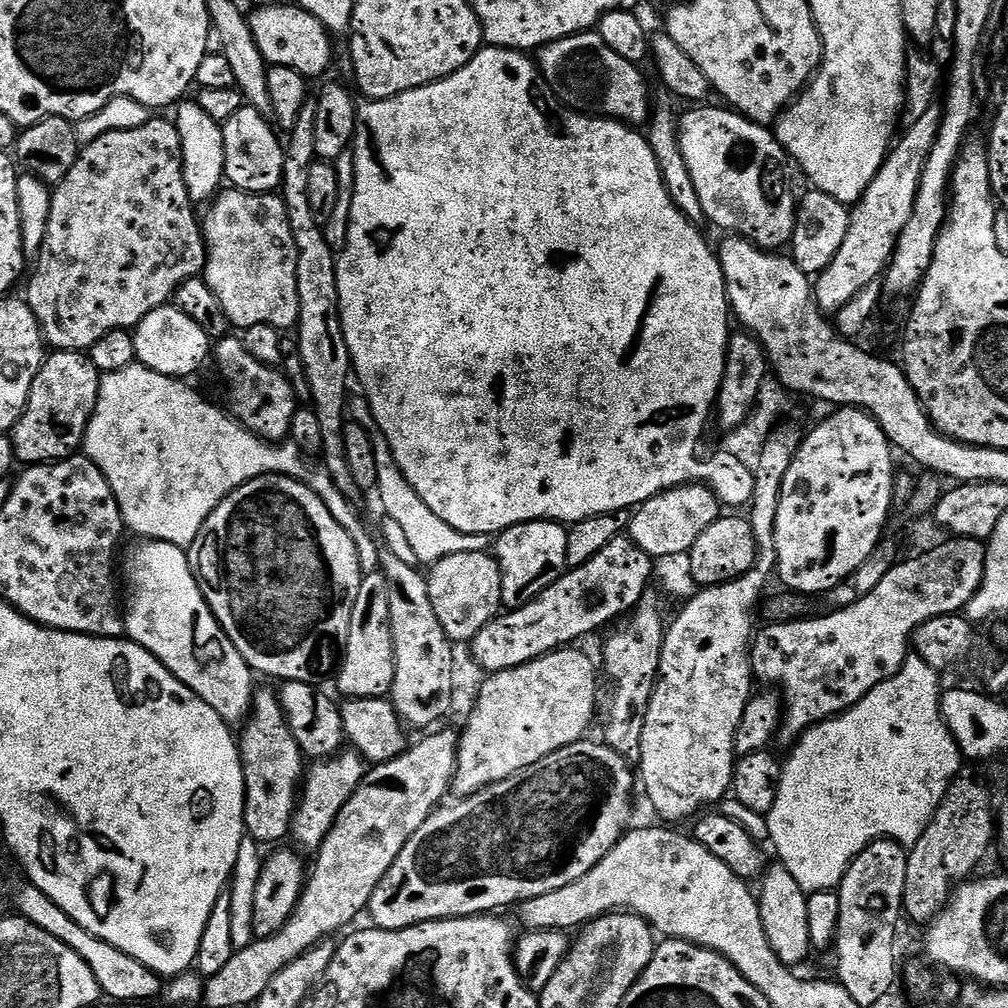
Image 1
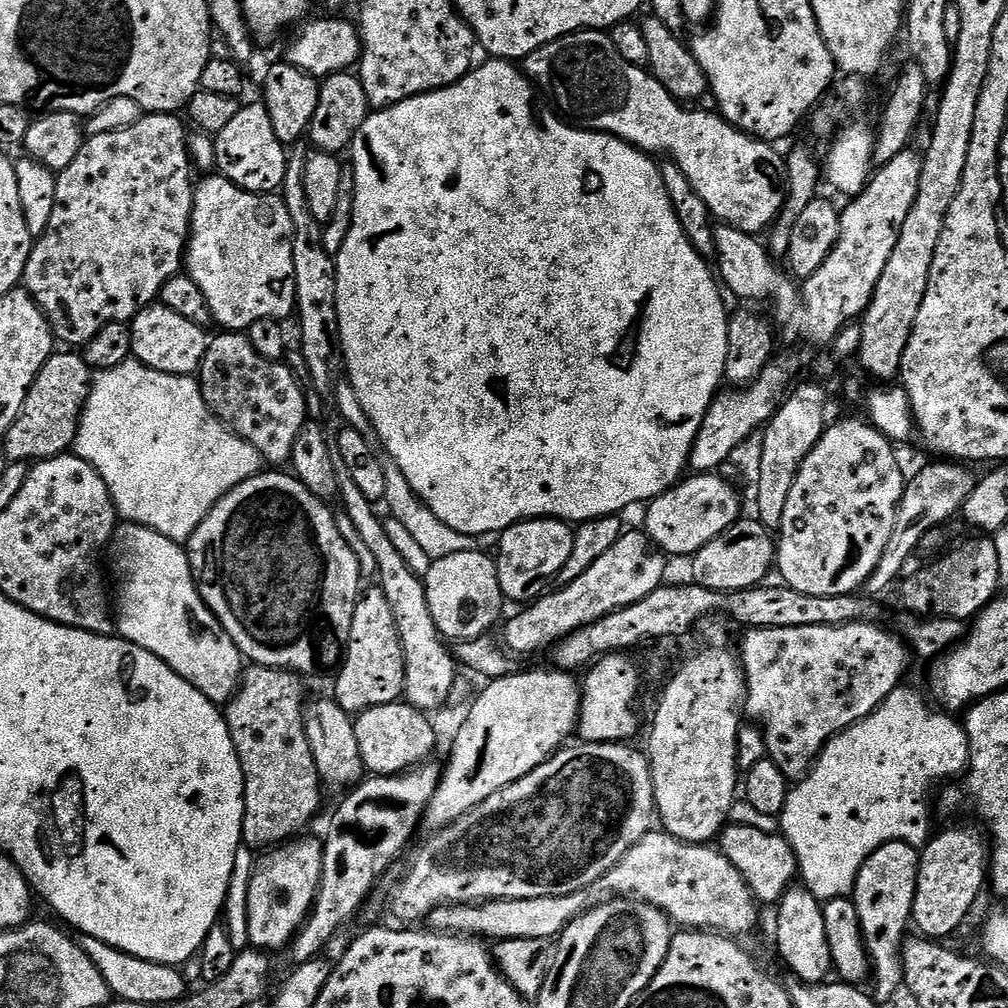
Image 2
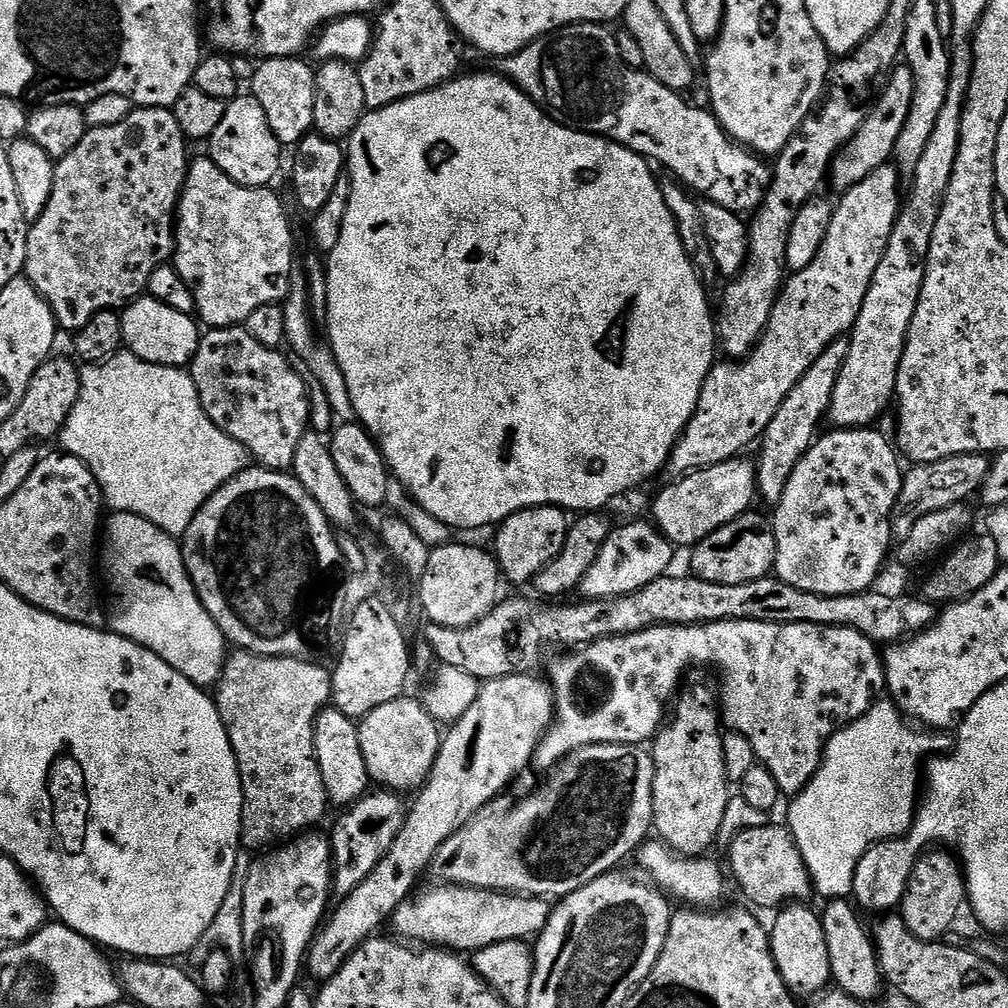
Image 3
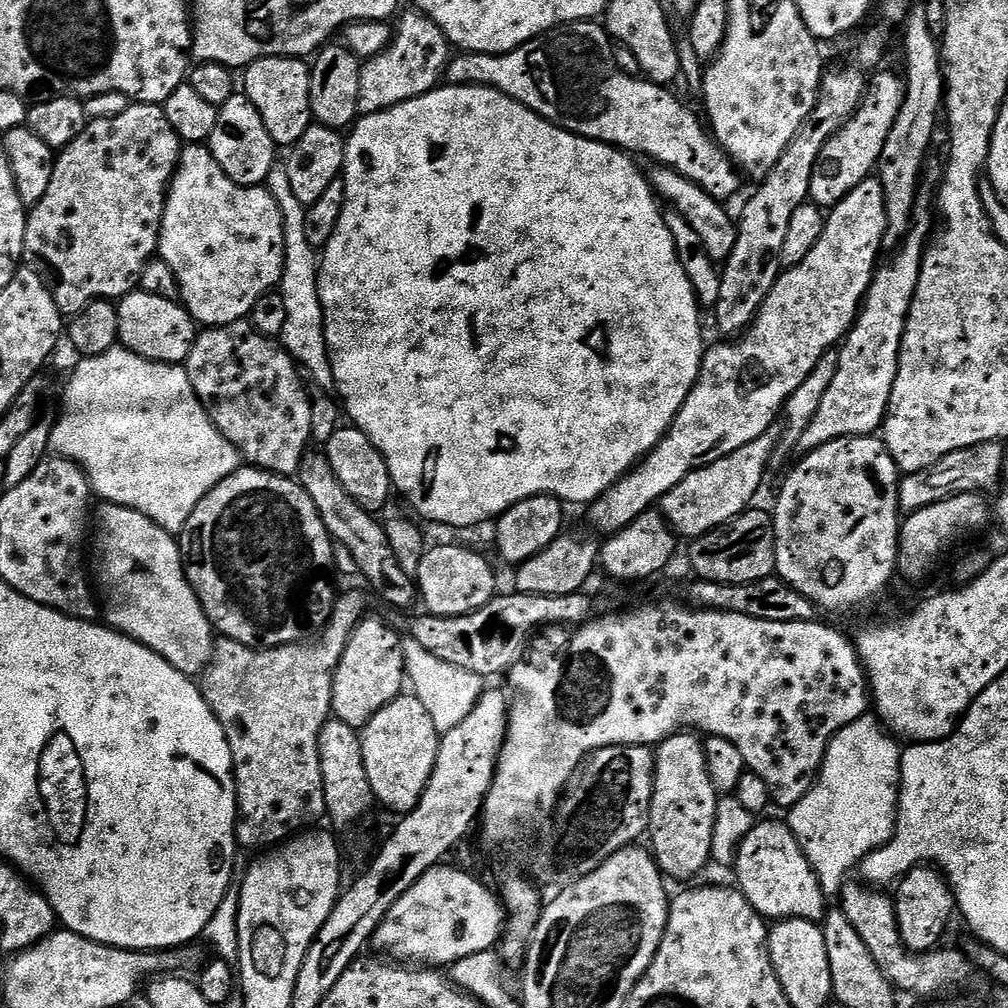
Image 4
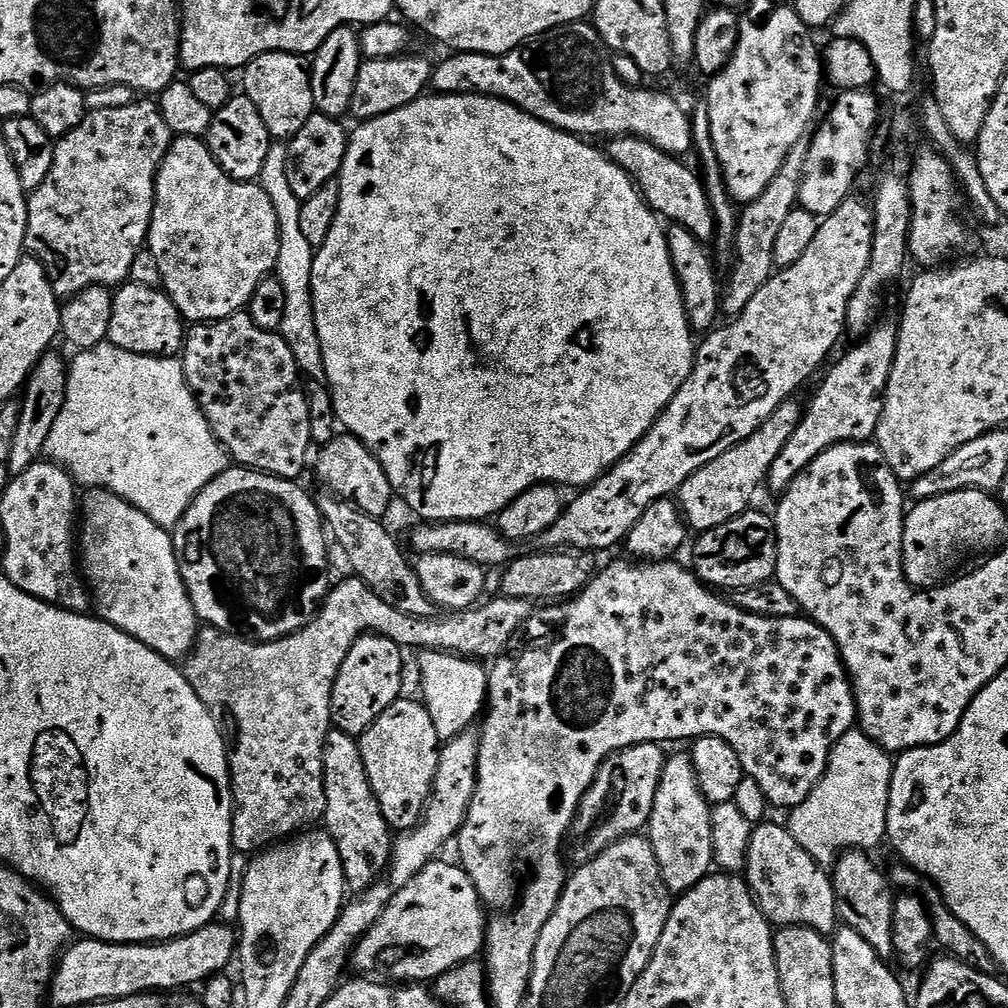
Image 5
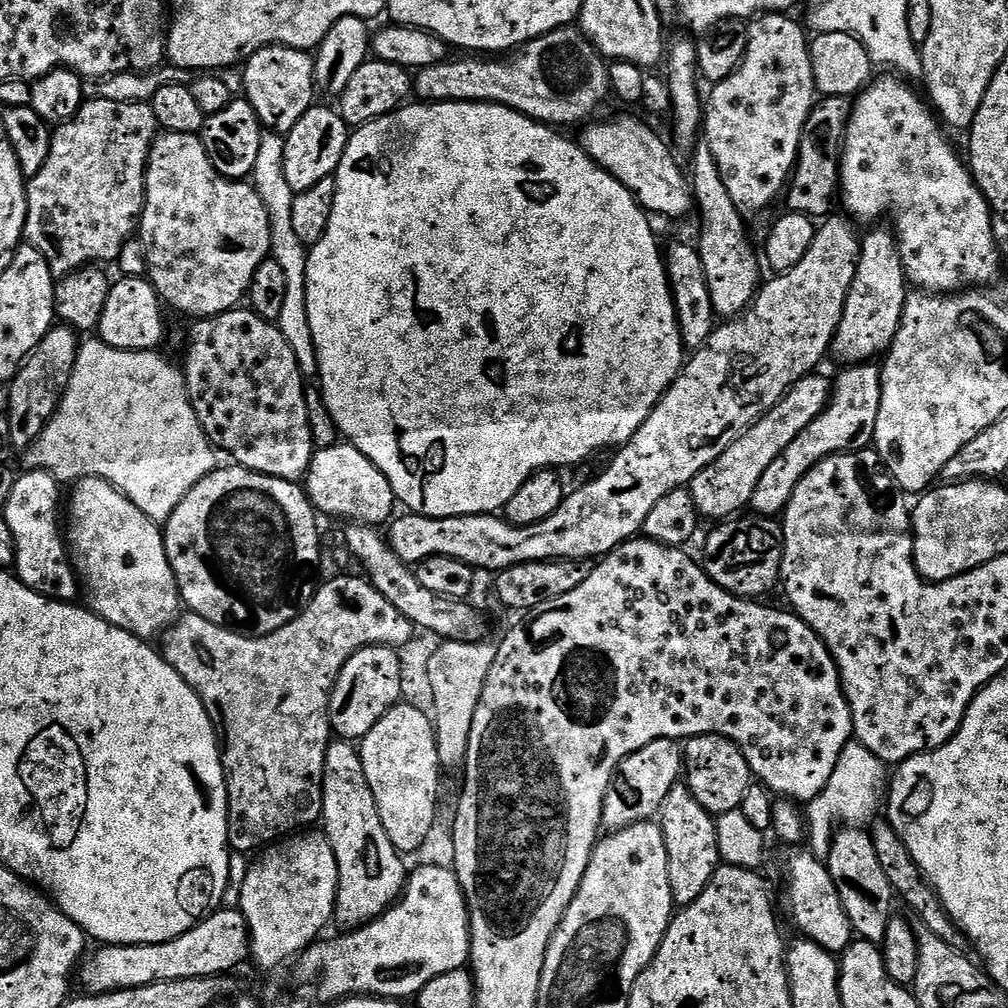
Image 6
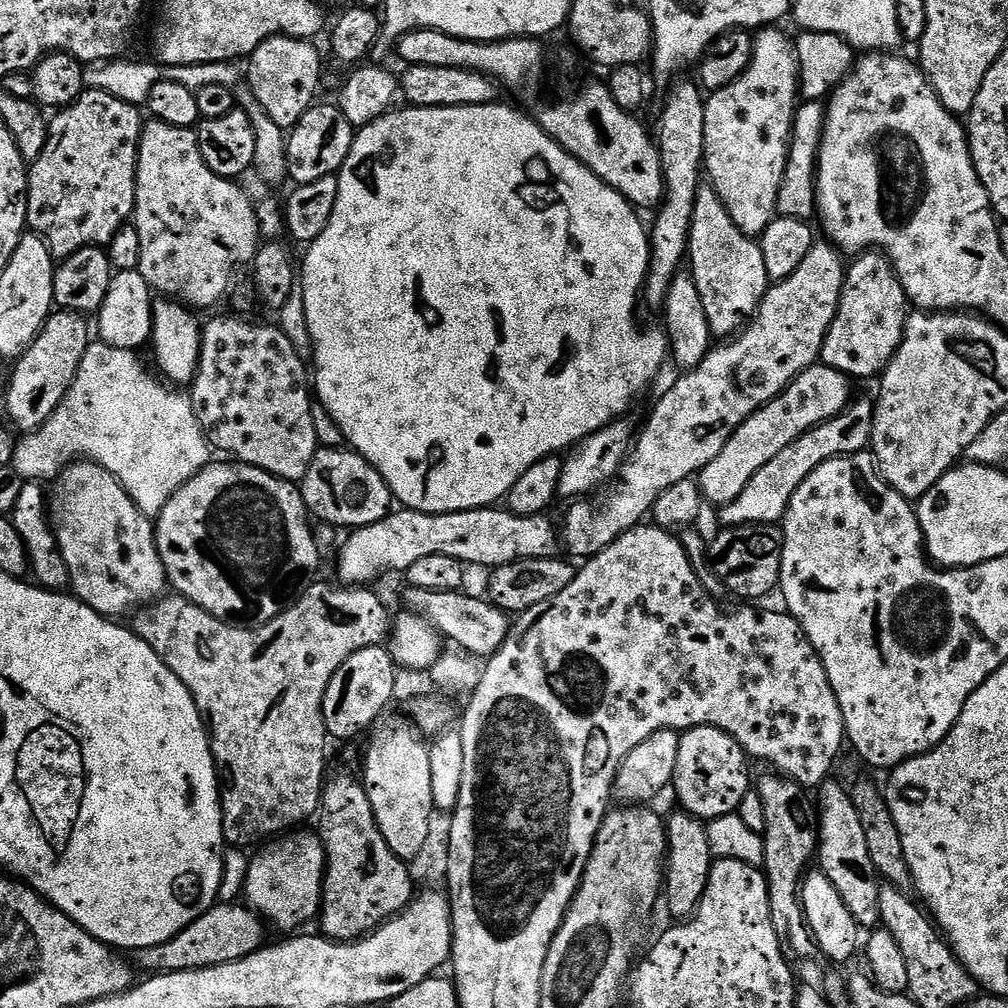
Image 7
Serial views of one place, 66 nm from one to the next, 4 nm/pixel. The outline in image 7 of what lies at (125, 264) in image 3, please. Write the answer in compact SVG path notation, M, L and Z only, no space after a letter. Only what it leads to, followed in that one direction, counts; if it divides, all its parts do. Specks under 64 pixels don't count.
M88 88L82 93L69 108L59 109L56 117L48 120L48 137L46 146L42 146L42 154L38 159L31 161L28 168L28 219L27 227L35 235L40 236L48 243L48 249L53 257L63 258L74 254L79 248L94 248L107 246L118 234L118 230L129 223L129 214L136 211L136 163L138 162L138 150L140 149L140 134L144 131L145 121L140 120L139 107L136 104L127 104L110 94L106 94L97 88Z

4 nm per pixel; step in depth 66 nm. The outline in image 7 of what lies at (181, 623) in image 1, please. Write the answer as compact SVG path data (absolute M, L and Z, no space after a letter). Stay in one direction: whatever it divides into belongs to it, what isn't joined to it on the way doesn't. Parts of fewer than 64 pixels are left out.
M73 462L58 476L60 492L50 496L50 523L56 533L62 558L68 567L71 591L77 600L101 616L124 618L165 595L166 577L162 558L156 549L154 524L138 510L123 486L102 466L91 462Z

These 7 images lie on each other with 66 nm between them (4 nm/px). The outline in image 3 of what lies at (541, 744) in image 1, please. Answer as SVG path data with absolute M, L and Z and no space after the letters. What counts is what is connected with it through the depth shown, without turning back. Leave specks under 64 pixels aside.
M517 674L514 676L507 676L506 678L487 681L487 683L481 687L478 698L474 702L474 706L470 706L470 710L466 710L466 714L462 714L462 718L457 720L455 724L447 729L446 735L440 741L440 752L437 754L436 761L433 762L432 772L429 774L427 780L425 780L423 787L415 793L415 796L417 795L416 801L414 801L413 804L410 804L410 807L407 809L402 830L398 834L398 838L394 838L394 846L390 846L390 850L384 855L382 862L378 862L378 866L374 866L372 873L369 874L369 876L367 876L350 895L343 897L343 899L339 901L340 905L337 906L336 913L333 914L332 912L331 915L327 917L323 927L316 932L315 939L312 941L311 947L307 951L306 972L309 972L317 982L323 982L330 979L331 976L348 961L350 954L358 945L364 943L364 941L369 939L373 934L381 931L380 923L382 923L383 920L385 923L385 921L391 917L392 913L396 911L397 906L399 906L403 900L408 899L413 893L414 888L412 888L412 886L415 884L416 879L419 878L423 870L425 872L429 867L434 854L439 850L442 842L444 842L446 838L454 835L461 824L465 824L478 810L482 810L487 804L490 804L493 800L497 799L497 797L503 793L500 791L515 778L516 774L523 768L524 763L526 763L527 760L529 763L536 745L540 743L540 737L548 731L548 727L552 724L554 719L554 700L550 695L549 685L545 683L545 681L543 684L542 681L535 680L534 677L535 675L532 674Z

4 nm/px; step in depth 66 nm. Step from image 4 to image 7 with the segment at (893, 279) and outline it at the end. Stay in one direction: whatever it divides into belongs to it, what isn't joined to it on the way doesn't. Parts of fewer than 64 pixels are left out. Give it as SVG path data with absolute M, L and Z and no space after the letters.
M853 399L847 409L839 416L814 426L809 432L802 434L802 438L790 442L790 446L786 446L786 450L782 450L782 454L778 454L772 461L766 462L766 466L762 466L762 470L758 470L758 474L754 474L754 478L750 478L750 486L746 486L746 490L742 490L742 494L738 494L738 498L734 502L725 504L719 509L721 520L719 523L724 526L738 524L779 525L790 506L790 498L794 498L794 490L798 490L798 486L802 486L802 482L806 478L810 478L810 474L814 474L814 470L818 470L818 466L822 466L822 462L832 460L835 456L853 456L854 453L863 452L871 445L873 411L874 404L871 399Z

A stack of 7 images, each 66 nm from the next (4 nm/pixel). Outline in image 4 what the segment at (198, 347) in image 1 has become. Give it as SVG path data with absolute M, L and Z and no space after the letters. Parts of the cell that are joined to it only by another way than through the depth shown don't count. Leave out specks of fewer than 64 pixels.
M133 290L120 297L116 309L119 343L123 347L142 358L163 364L184 364L187 361L198 335L198 325L183 304Z

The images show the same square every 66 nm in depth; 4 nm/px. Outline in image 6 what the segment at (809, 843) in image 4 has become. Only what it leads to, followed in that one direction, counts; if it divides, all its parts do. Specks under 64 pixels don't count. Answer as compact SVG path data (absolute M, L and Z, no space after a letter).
M850 742L842 750L838 758L838 766L834 766L834 774L830 774L830 782L826 790L818 798L806 804L806 840L811 851L817 856L827 857L832 837L838 826L864 826L877 819L879 810L886 800L886 765L881 762L866 746L859 742Z

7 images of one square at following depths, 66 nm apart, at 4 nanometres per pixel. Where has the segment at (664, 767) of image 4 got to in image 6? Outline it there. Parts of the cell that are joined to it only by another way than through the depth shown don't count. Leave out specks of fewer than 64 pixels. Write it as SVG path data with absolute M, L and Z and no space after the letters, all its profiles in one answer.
M677 782L670 794L666 794L666 802L662 802L658 823L666 842L666 866L670 870L673 905L693 904L698 894L710 886L710 878L714 878L722 863L713 813L697 802L687 783Z

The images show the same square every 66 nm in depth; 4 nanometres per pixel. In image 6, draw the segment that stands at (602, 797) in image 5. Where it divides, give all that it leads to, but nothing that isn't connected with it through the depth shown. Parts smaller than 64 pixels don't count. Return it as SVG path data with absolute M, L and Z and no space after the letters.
M655 740L650 746L642 746L623 760L612 775L610 786L604 795L602 824L608 832L617 832L631 824L651 821L659 813L666 794L681 779L684 767L682 748L675 740Z

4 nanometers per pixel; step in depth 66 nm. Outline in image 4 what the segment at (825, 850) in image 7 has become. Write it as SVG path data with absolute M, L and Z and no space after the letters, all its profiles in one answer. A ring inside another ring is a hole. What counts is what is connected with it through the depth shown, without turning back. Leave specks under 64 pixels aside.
M845 883L838 893L838 908L849 919L850 925L857 930L859 937L866 942L870 955L882 974L889 980L893 988L901 993L913 992L916 996L940 996L952 987L960 986L974 976L974 969L968 963L963 951L944 952L912 952L902 942L902 934L898 930L896 906L891 895L883 896L880 890L873 890L867 883ZM868 888L869 889L868 889ZM876 891L876 892L871 892ZM904 991L904 992L903 992Z

